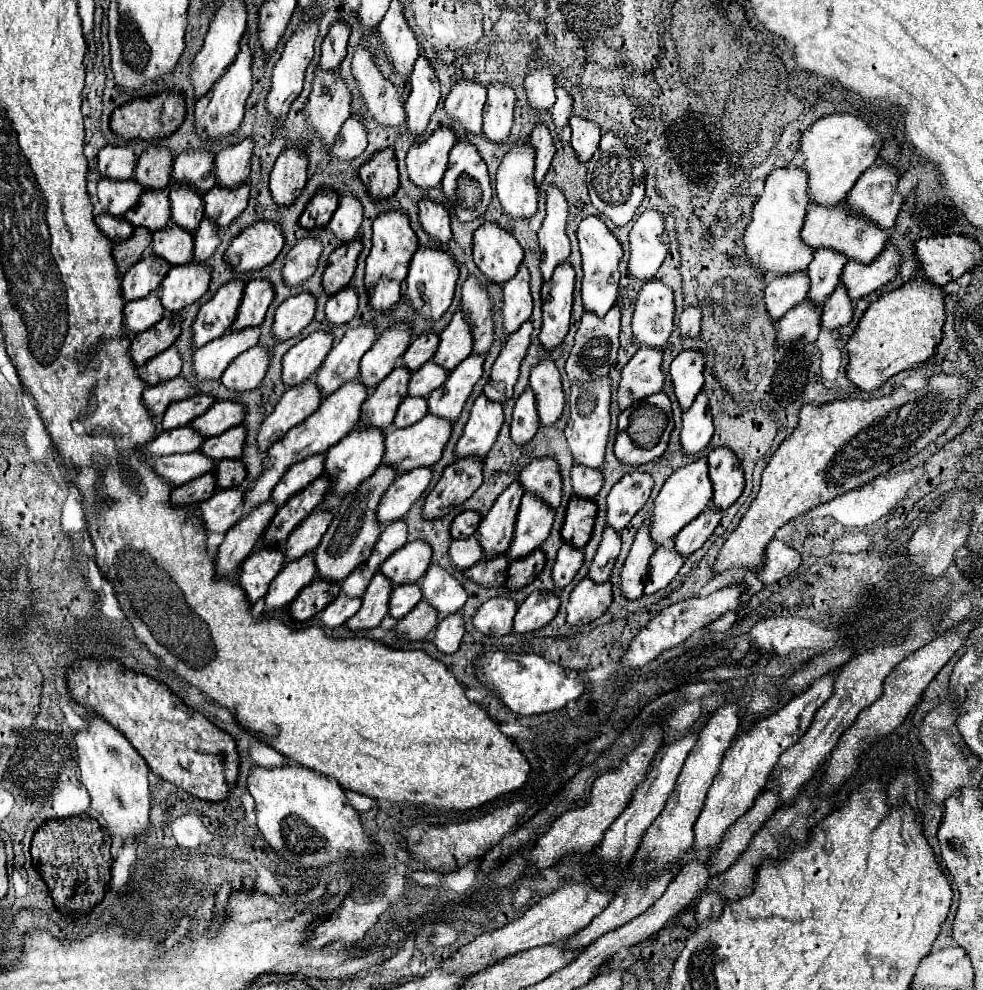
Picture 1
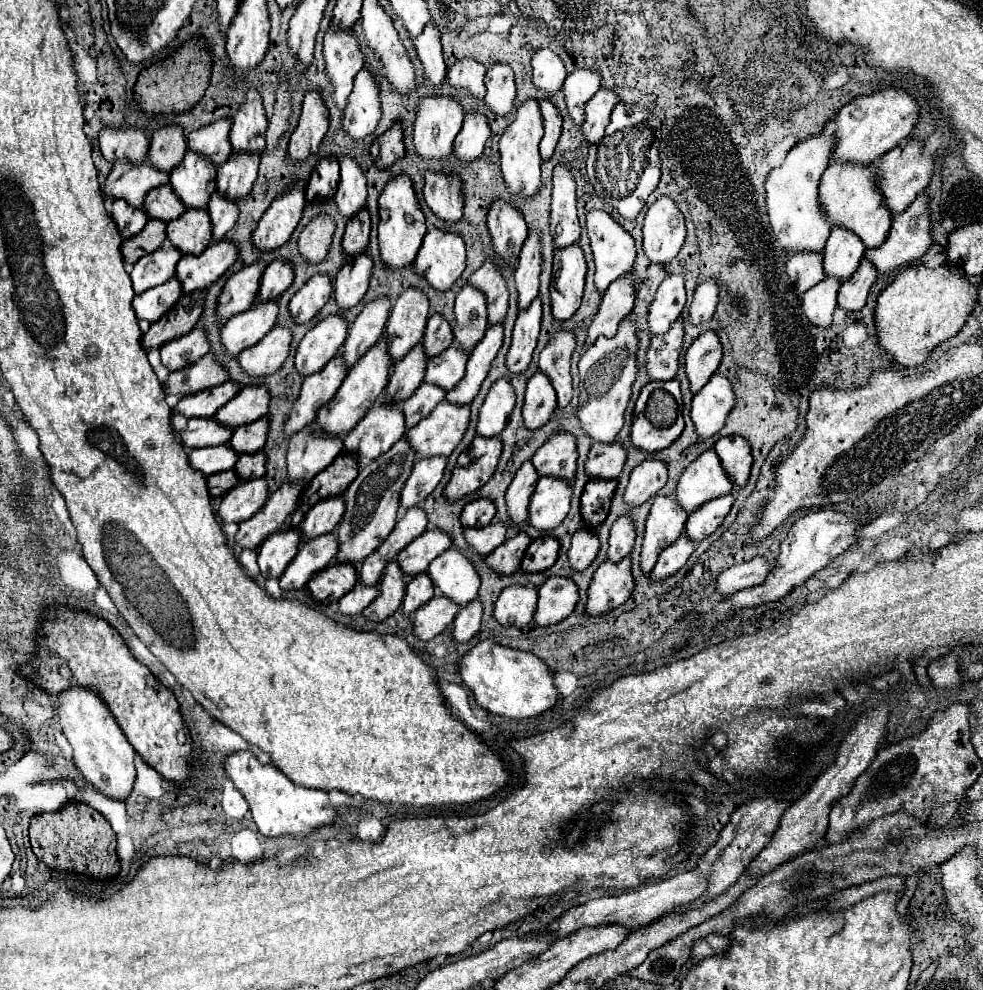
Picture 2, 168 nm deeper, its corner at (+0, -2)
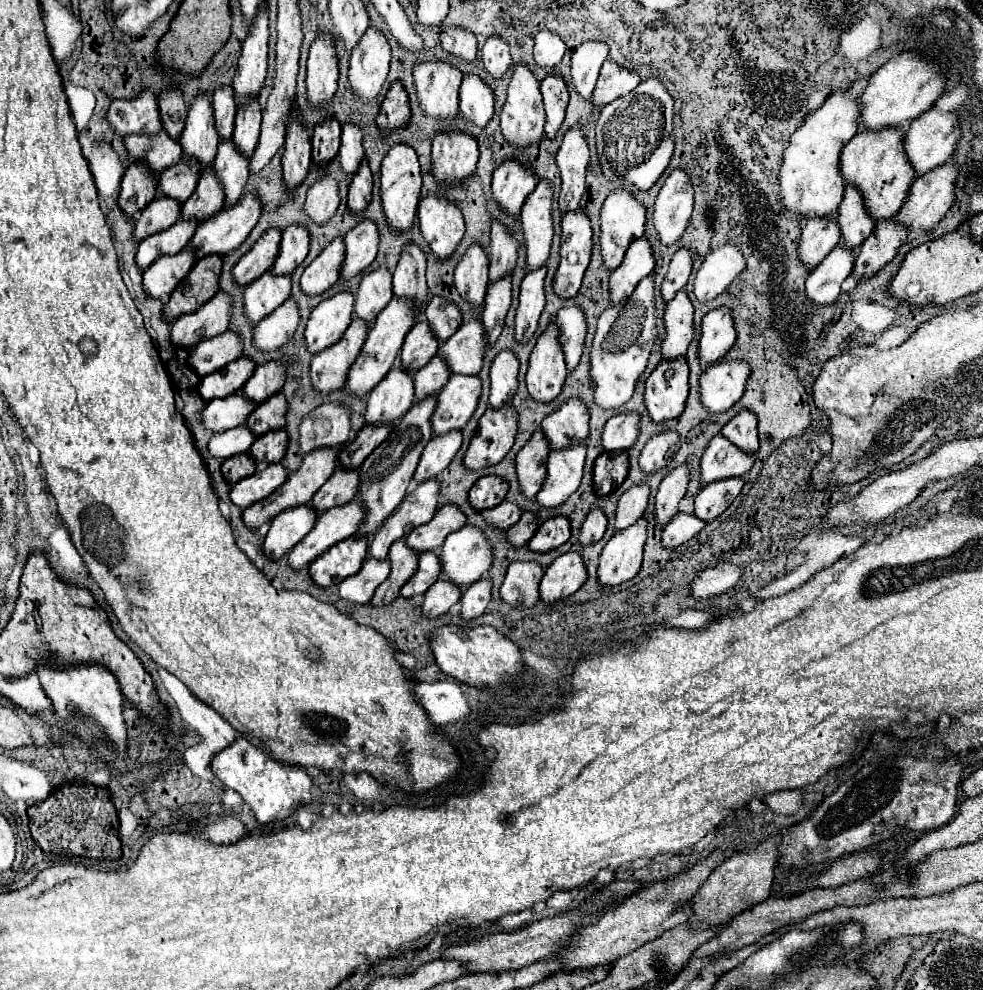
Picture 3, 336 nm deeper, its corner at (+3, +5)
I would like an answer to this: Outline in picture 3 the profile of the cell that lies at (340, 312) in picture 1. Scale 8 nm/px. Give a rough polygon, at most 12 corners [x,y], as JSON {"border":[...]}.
{"border":[[362,220],[346,236],[340,278],[364,272],[378,252],[378,228]]}

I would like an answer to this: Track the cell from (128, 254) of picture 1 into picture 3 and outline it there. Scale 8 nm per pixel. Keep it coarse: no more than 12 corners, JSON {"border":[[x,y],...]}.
{"border":[[154,198],[134,222],[140,242],[168,230],[180,218],[180,204]]}

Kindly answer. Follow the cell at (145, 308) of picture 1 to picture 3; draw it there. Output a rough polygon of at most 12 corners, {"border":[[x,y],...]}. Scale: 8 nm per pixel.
{"border":[[194,254],[158,258],[144,272],[144,292],[160,300],[192,270]]}

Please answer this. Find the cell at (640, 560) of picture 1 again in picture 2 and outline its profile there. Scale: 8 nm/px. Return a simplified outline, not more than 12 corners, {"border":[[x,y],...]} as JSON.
{"border":[[657,497],[645,525],[641,569],[685,531],[687,513]]}

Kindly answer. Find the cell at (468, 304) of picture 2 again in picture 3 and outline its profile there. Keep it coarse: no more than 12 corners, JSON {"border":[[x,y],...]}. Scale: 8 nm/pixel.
{"border":[[474,244],[454,272],[458,294],[482,306],[488,256]]}

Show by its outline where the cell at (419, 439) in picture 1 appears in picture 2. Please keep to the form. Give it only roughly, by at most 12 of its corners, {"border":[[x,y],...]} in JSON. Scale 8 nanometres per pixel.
{"border":[[443,399],[407,431],[419,457],[449,457],[467,431],[469,405]]}

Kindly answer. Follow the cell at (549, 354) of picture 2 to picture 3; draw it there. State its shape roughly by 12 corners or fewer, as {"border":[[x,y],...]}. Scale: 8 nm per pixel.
{"border":[[562,308],[558,326],[566,368],[578,366],[586,320],[582,308]]}

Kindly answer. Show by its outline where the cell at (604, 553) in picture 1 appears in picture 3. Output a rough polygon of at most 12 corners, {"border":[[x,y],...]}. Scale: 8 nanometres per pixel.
{"border":[[638,484],[620,496],[616,532],[644,516],[648,486]]}

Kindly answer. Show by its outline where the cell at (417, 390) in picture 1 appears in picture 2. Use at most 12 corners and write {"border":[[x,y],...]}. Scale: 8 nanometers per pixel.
{"border":[[453,343],[427,361],[425,381],[451,391],[469,353]]}

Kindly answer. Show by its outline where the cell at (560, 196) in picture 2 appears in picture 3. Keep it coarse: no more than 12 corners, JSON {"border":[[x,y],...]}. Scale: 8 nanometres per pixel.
{"border":[[580,126],[564,134],[556,164],[558,206],[578,210],[588,152]]}

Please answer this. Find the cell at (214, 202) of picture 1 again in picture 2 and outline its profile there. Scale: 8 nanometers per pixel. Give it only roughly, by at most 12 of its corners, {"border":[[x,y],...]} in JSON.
{"border":[[233,153],[217,167],[217,191],[243,199],[257,179],[259,153]]}

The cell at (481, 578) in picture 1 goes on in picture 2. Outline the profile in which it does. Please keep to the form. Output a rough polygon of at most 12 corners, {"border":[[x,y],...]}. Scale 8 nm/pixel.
{"border":[[509,537],[487,557],[497,573],[515,573],[531,537]]}

